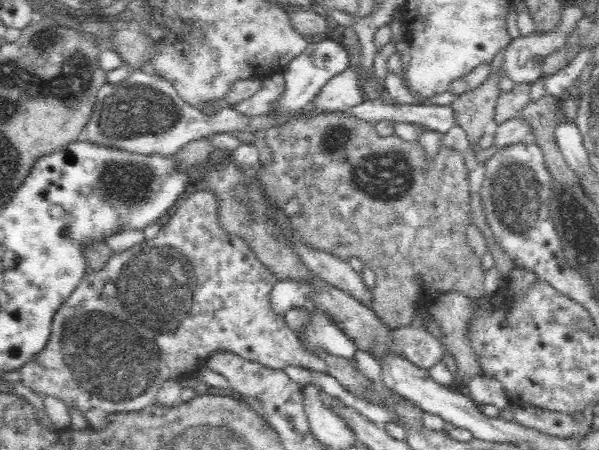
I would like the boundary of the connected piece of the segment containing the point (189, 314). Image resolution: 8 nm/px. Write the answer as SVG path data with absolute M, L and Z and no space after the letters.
M206 189L194 192L182 201L174 215L166 224L161 226L154 240L144 240L136 248L126 249L119 253L112 252L104 268L86 270L86 274L80 279L73 293L53 315L51 333L46 346L38 354L35 354L31 361L24 364L24 367L19 369L22 385L45 398L45 403L48 405L51 402L51 397L55 397L66 403L69 410L78 410L83 416L91 410L102 410L110 415L141 412L157 401L158 392L164 382L171 379L181 382L192 378L200 369L207 367L208 356L220 350L233 352L246 360L257 362L272 369L283 370L289 365L294 365L310 371L328 372L328 364L316 353L304 349L299 336L287 325L285 317L272 310L271 290L278 281L275 273L268 270L268 267L264 266L262 261L252 252L247 240L239 236L232 236L223 229L219 223L219 201L216 194Z

